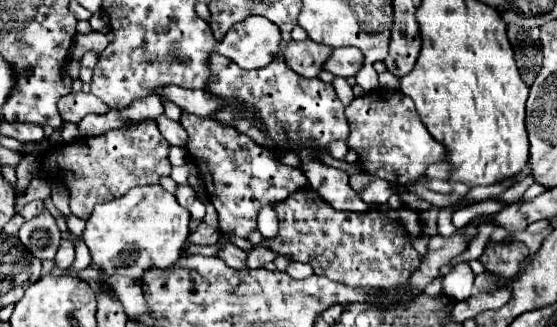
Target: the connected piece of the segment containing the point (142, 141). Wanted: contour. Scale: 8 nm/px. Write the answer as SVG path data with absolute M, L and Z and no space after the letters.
M145 119L141 123L129 123L115 131L89 137L89 141L79 139L51 149L45 155L45 165L71 189L71 213L79 219L89 219L97 203L113 201L137 185L155 185L161 175L169 175L169 147L171 145L157 129L157 123L153 119Z

